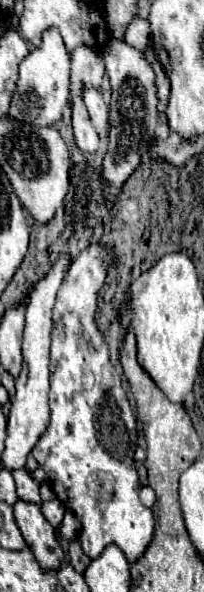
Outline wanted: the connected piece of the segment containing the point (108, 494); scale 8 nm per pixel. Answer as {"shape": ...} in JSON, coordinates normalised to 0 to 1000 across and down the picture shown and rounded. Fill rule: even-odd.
{"shape":[[[436,416],[377,439],[358,439],[279,493],[260,530],[299,534],[319,611],[250,628],[250,716],[152,767],[221,794],[270,838],[299,851],[319,851],[319,858],[368,865],[397,882],[387,916],[407,932],[436,943],[475,943],[515,922],[564,919],[603,929],[632,949],[662,949],[750,912],[760,875],[750,865],[681,845],[691,821],[652,787],[652,764],[672,753],[662,703],[613,659],[593,655],[583,632],[534,611],[525,581],[456,541],[534,443],[544,429],[525,429],[505,416]],[[417,554],[485,564],[485,605],[456,598],[456,581],[407,564]],[[417,625],[446,625],[466,635],[446,659],[417,659],[397,649]]]}

